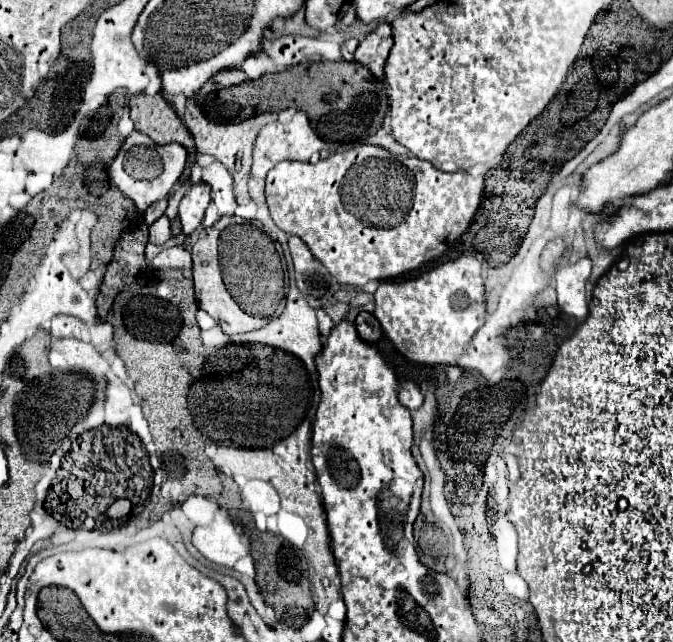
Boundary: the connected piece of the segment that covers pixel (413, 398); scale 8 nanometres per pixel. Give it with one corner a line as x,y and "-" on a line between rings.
411,380
399,382
399,396
397,398
409,410
417,410
423,404
423,394
421,394
419,386
415,382
411,382

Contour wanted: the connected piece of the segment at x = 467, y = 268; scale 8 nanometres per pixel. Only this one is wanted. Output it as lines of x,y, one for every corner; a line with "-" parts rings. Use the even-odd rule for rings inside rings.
463,254
457,260
449,260
425,271
419,278
393,284
383,282
375,292
373,314
379,320
385,336
411,362
427,366
457,362
471,336
483,326
485,318
485,288
477,258
-
393,284
397,284
397,294

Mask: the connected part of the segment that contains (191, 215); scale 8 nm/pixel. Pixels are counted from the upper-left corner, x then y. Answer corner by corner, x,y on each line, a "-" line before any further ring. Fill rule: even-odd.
203,182
191,186
179,206
181,232
185,236
193,234
201,226
207,206
209,206
209,186
205,186

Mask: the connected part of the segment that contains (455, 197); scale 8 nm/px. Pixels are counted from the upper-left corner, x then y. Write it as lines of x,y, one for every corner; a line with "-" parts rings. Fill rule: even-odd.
356,140
346,144
345,152
337,152
331,154
325,160
319,160
317,164
307,164
307,162
279,162
269,174
267,174
267,186
265,186
265,196
267,196
267,204
269,204
269,212
273,222
289,236
299,236
307,248
311,250
311,254
331,272
331,276
343,284
343,286
363,286
369,280
385,280
385,278
395,278
407,270
415,270
425,262
431,262
435,258
439,258
441,254
447,251
447,244
453,246
456,240
462,236
467,230
467,226
471,224
479,202
481,202
481,192
483,192
483,178
473,178
467,172
441,172
437,168
433,168
429,162
423,162
415,156
399,156
395,158
393,154
385,152
383,148
377,146
369,146
367,143

